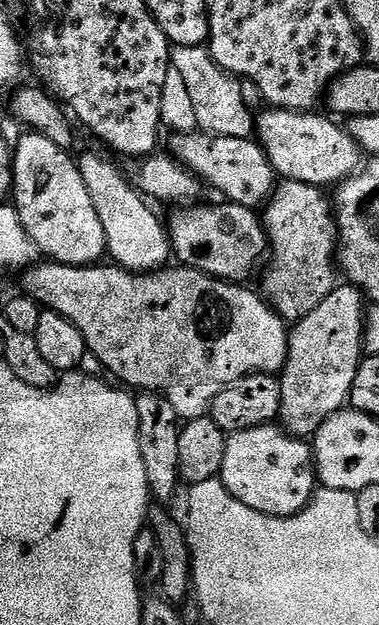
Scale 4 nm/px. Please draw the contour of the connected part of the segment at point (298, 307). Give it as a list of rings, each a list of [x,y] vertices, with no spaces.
[[[281,180],[276,185],[275,195],[263,208],[271,259],[259,292],[269,307],[274,308],[286,322],[296,322],[311,314],[311,310],[315,310],[315,306],[319,306],[319,302],[323,302],[323,298],[327,298],[339,283],[339,268],[335,263],[339,252],[335,204],[321,192],[324,191],[315,184]]]

